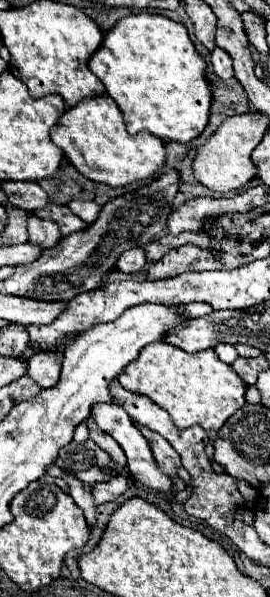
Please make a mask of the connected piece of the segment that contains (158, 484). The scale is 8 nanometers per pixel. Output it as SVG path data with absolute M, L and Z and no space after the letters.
M109 401L109 403L95 403L95 407L91 407L91 419L95 421L95 425L97 425L101 431L107 431L107 433L109 433L111 437L115 437L117 443L123 447L123 451L125 451L125 455L127 455L129 473L133 475L133 479L137 479L139 483L143 483L143 485L149 487L149 489L175 495L173 485L171 485L171 479L169 479L167 475L163 475L163 473L157 469L147 439L141 435L141 431L135 427L133 419L127 415L127 411L125 411L121 405L117 405L117 403L113 403L113 401Z

